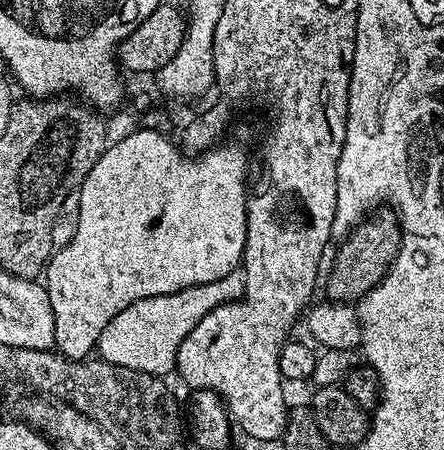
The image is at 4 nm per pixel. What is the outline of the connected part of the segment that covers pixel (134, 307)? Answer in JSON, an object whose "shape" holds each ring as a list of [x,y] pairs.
{"shape":[[[236,270],[225,274],[225,278],[217,278],[217,282],[189,286],[180,292],[133,302],[117,313],[109,326],[105,326],[97,345],[98,359],[129,370],[170,377],[175,372],[177,350],[181,342],[185,342],[189,330],[193,330],[197,322],[201,322],[201,318],[217,306],[243,299],[244,290],[245,276],[242,271]]]}

